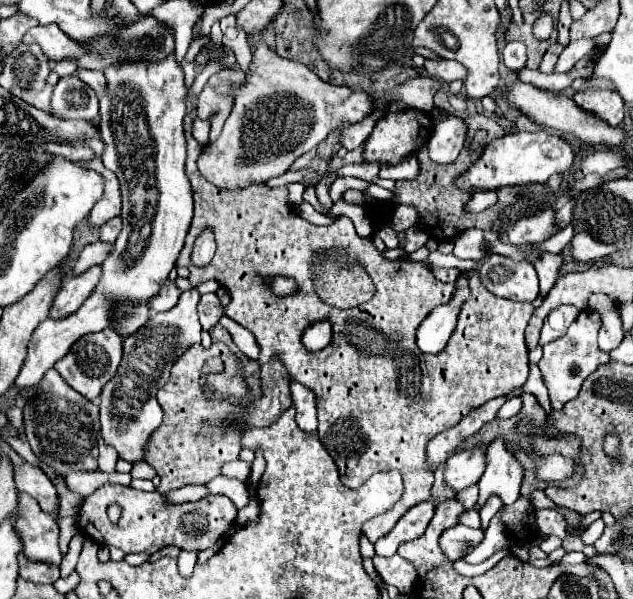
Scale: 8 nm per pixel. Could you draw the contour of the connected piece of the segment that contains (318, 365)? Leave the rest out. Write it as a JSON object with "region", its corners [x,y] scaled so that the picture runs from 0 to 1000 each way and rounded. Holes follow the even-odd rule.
{"region":[[[292,195],[292,229],[295,229],[295,295],[305,312],[305,332],[308,332],[308,362],[302,372],[302,382],[292,399],[292,412],[280,432],[280,446],[295,446],[302,452],[299,469],[305,479],[311,479],[324,469],[340,466],[365,489],[362,516],[355,516],[355,526],[393,549],[406,576],[412,583],[409,606],[422,606],[431,593],[441,593],[444,603],[453,609],[453,619],[460,633],[472,636],[476,643],[485,643],[501,666],[501,696],[504,696],[504,733],[510,733],[510,743],[520,750],[523,763],[529,766],[536,780],[536,793],[545,813],[567,813],[573,810],[589,790],[596,786],[615,786],[627,783],[637,793],[640,820],[630,833],[630,840],[621,843],[605,860],[596,860],[573,873],[573,893],[592,907],[599,896],[611,893],[624,873],[640,860],[649,846],[656,846],[665,836],[675,836],[681,826],[684,810],[684,790],[675,786],[671,773],[671,743],[697,720],[719,713],[744,683],[769,673],[773,666],[801,659],[801,649],[820,646],[833,636],[836,626],[836,599],[833,599],[833,576],[829,576],[829,546],[842,526],[839,506],[817,506],[801,503],[791,496],[782,496],[779,489],[769,489],[769,479],[757,469],[757,456],[741,456],[741,482],[744,496],[728,509],[722,546],[706,573],[706,579],[690,589],[668,589],[659,579],[656,556],[668,533],[681,523],[681,516],[694,509],[706,509],[716,499],[716,489],[722,482],[719,472],[700,472],[687,466],[681,449],[668,439],[656,439],[646,432],[615,436],[608,432],[586,399],[573,399],[564,392],[558,369],[551,362],[536,362],[517,379],[504,379],[479,366],[472,356],[466,356],[453,332],[453,316],[438,312],[428,316],[422,309],[393,309],[384,316],[359,319],[333,309],[311,280],[311,265],[321,252],[321,242],[305,232],[302,225],[302,202],[305,195]],[[321,379],[340,379],[343,386],[343,426],[336,436],[324,446],[308,446],[299,436],[305,402],[321,386]],[[510,412],[532,412],[545,416],[545,422],[558,426],[558,432],[570,432],[577,439],[577,449],[583,452],[596,489],[583,506],[555,513],[555,516],[532,516],[523,509],[513,509],[501,489],[494,486],[494,469],[488,459],[488,436],[494,419]],[[428,462],[457,462],[469,472],[469,486],[460,492],[438,492],[425,479]],[[517,533],[526,543],[526,569],[510,586],[485,586],[476,573],[479,553],[501,539]]]}

